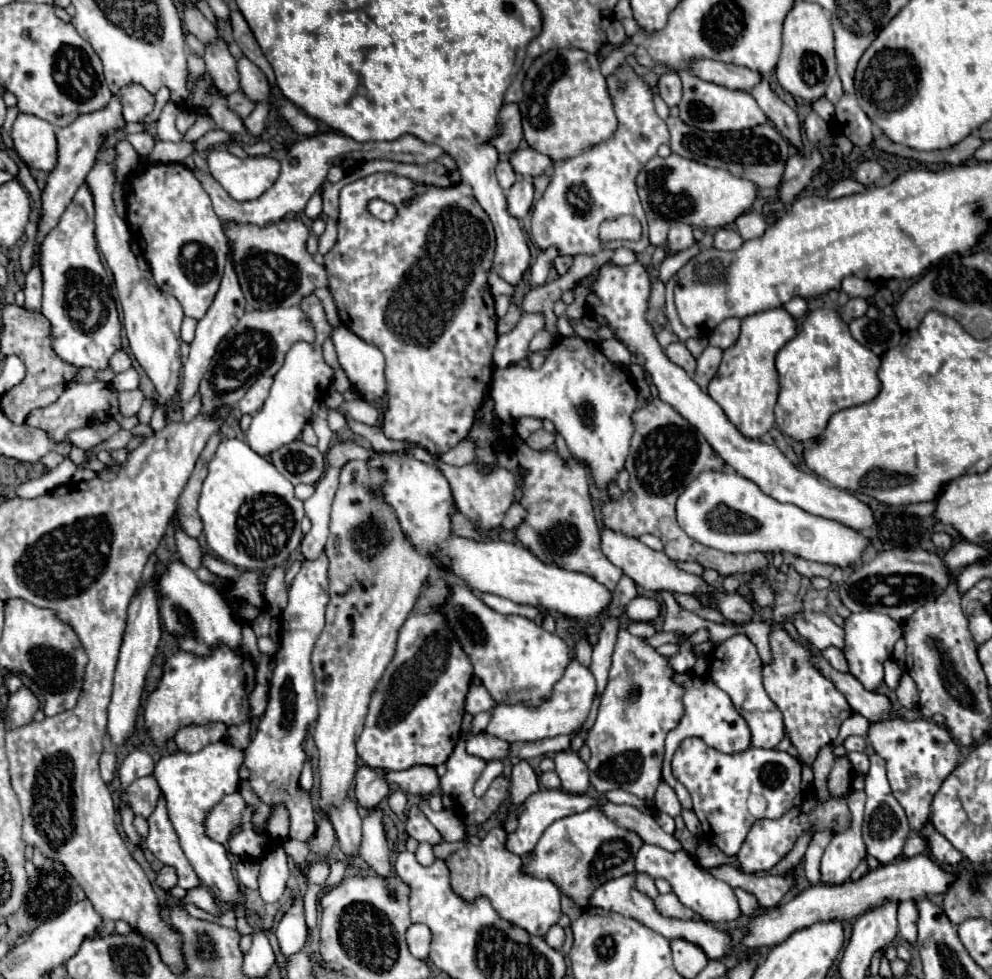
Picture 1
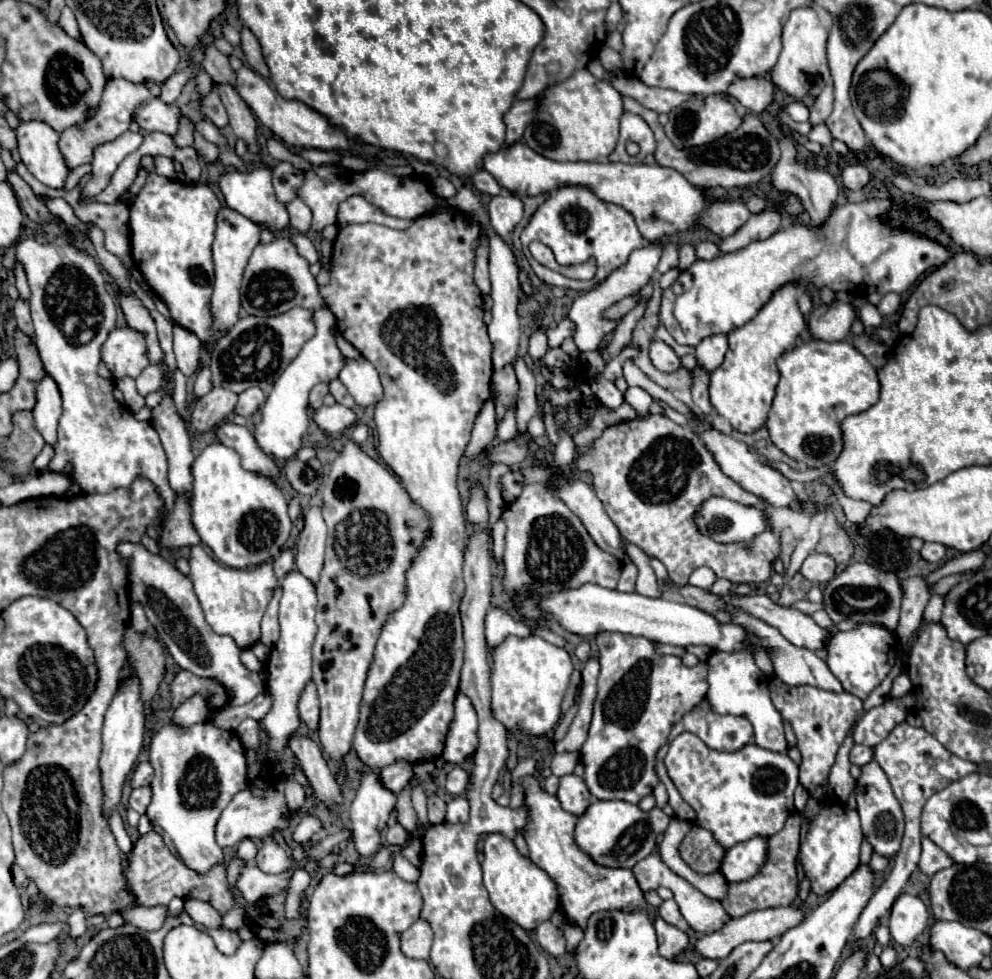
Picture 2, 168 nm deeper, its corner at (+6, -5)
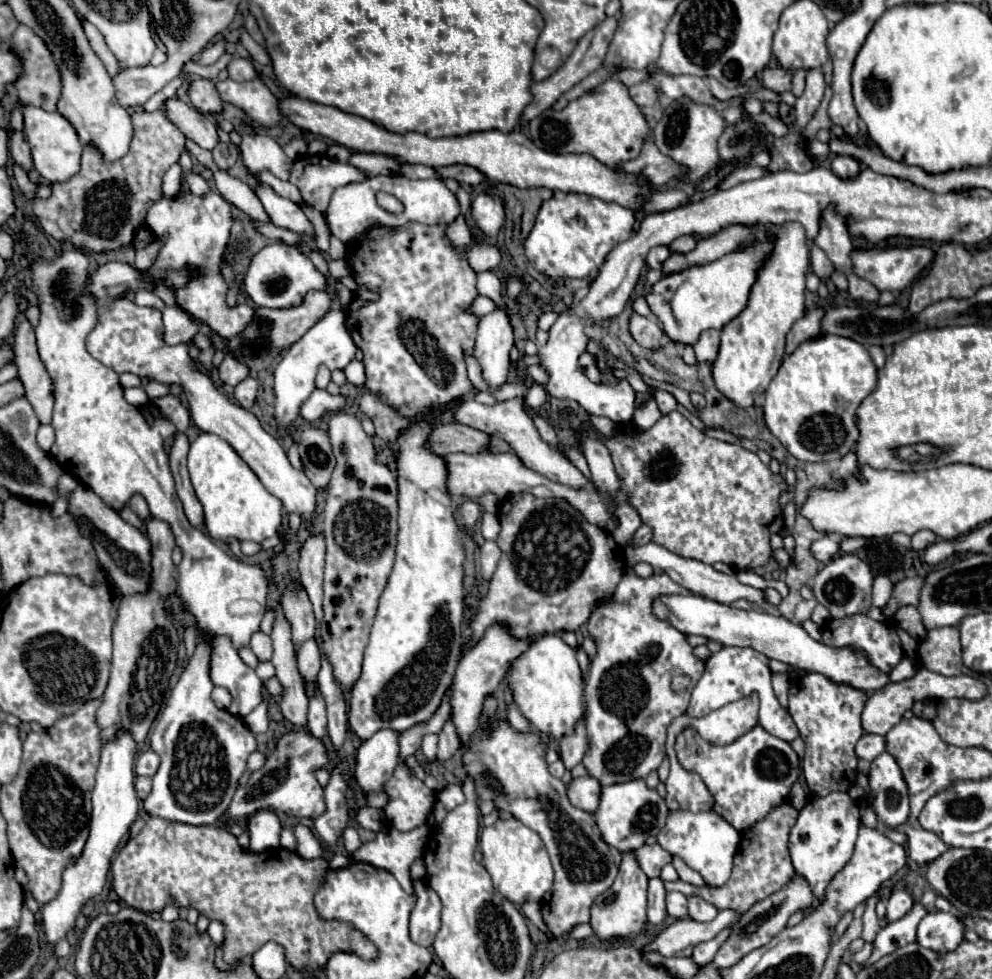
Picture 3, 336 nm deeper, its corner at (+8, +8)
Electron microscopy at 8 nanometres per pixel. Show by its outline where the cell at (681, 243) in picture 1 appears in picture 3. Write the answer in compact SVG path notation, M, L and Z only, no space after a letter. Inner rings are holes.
M658 245L658 247L654 247L650 253L648 253L648 267L652 267L652 269L660 269L662 267L662 263L666 261L670 257L670 249L666 247L666 245Z

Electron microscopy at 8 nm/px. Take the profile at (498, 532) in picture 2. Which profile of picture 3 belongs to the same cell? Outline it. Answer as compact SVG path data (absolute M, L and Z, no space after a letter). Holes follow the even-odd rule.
M484 543L480 547L480 565L482 565L482 575L486 581L490 581L492 573L496 571L496 565L500 561L500 547L496 543Z

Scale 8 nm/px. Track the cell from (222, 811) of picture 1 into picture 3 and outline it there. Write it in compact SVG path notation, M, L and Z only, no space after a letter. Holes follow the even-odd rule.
M292 731L282 735L274 753L268 755L266 765L260 771L254 771L246 785L238 785L230 807L226 809L226 819L236 823L254 815L254 811L282 811L290 817L312 817L316 819L326 807L322 797L322 787L314 777L314 769L320 769L328 763L326 749L320 739L312 737L306 731Z

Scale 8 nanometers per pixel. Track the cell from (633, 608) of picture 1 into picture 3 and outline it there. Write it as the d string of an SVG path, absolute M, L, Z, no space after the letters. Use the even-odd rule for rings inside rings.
M660 595L652 601L654 617L668 621L674 629L686 635L702 635L706 639L718 641L720 645L734 645L734 647L752 647L758 653L764 653L768 659L778 659L792 667L804 671L816 671L826 675L836 683L848 683L862 691L876 691L882 689L890 679L886 673L872 667L862 655L852 649L834 649L824 643L814 641L800 625L788 621L778 613L758 611L758 609L734 609L724 603L714 603L712 599L700 595Z

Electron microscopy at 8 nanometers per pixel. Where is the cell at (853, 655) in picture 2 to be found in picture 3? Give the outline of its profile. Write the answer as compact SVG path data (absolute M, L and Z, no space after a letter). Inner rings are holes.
M862 613L850 615L846 619L832 619L822 631L822 643L828 647L856 649L870 661L870 665L874 665L882 673L890 673L900 663L900 659L904 657L904 651L902 651L902 645L900 645L900 639L898 639L894 627L890 623L874 621Z

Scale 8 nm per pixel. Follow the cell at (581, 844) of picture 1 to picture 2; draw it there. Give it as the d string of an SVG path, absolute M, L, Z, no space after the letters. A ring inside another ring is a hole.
M594 800L576 824L576 844L580 844L580 848L584 848L584 852L588 852L598 864L612 868L632 868L636 862L656 850L656 834L664 834L670 820L672 818L660 808L644 812L638 804L624 800Z

